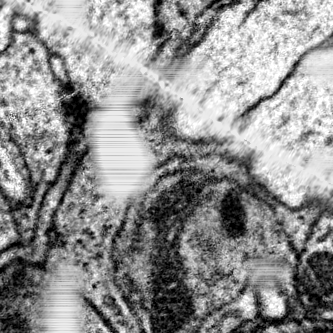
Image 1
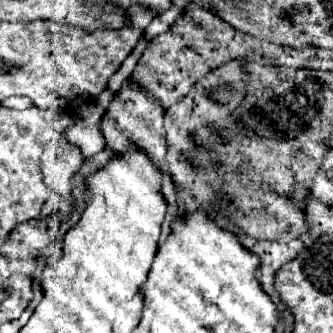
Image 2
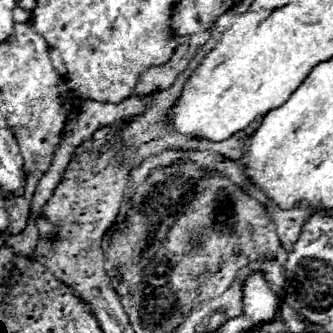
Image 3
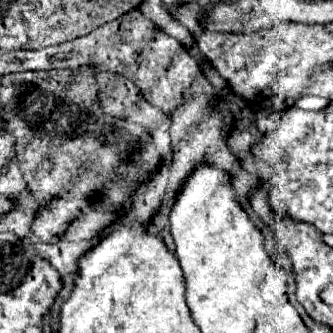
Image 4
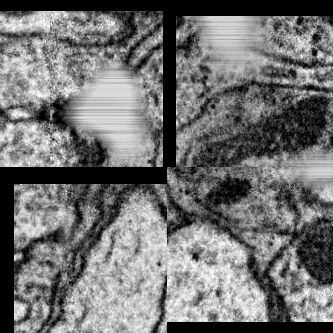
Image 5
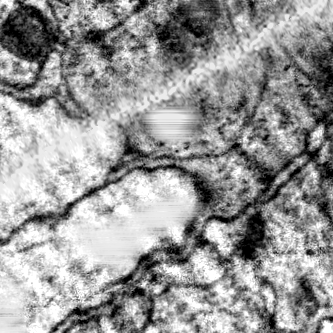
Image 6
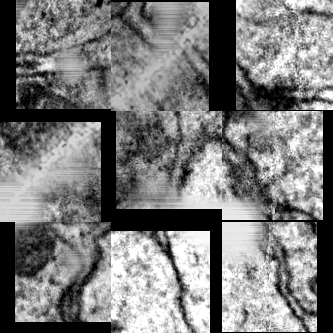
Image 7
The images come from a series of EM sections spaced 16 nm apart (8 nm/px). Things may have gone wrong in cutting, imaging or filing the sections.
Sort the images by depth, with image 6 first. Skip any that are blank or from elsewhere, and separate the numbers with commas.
6, 2, 7, 4, 5, 1, 3

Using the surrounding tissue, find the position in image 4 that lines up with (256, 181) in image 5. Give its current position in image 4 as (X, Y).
(75, 192)

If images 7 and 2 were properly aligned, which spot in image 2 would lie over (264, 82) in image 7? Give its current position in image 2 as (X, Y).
(88, 90)

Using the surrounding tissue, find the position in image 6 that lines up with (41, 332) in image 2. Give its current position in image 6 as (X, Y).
(38, 319)

